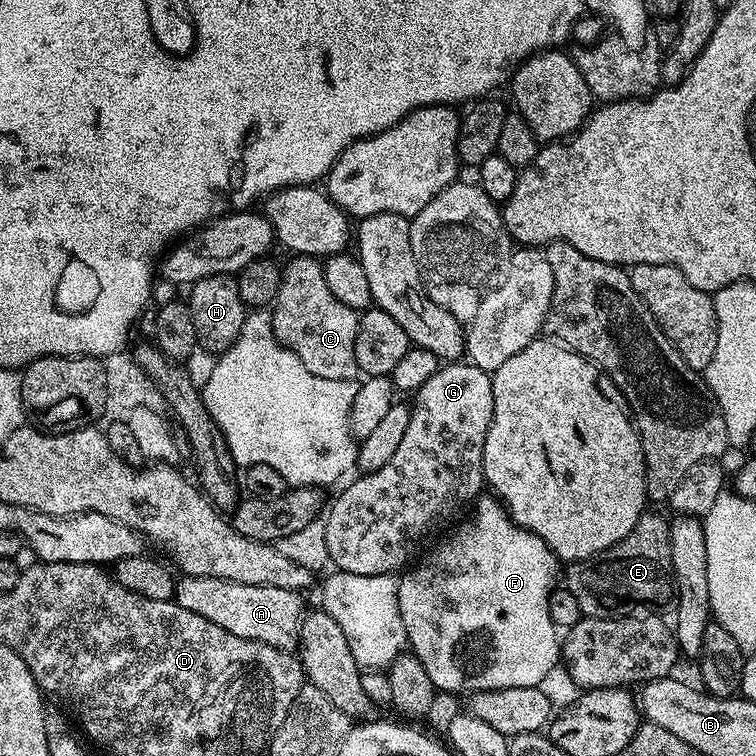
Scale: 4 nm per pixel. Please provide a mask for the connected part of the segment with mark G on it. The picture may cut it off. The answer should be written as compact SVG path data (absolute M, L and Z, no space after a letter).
M448 362L430 378L426 378L426 382L422 382L422 386L416 389L414 393L414 399L416 399L416 405L414 403L411 405L410 422L406 426L406 434L402 434L402 443L399 444L398 450L394 450L394 458L390 458L390 462L386 466L382 466L382 470L357 475L357 480L333 504L331 501L330 507L327 509L326 517L328 516L328 520L323 521L323 526L326 530L326 550L328 551L329 561L333 565L336 564L335 567L341 572L349 572L350 574L386 574L387 576L399 573L409 563L409 561L407 562L408 556L414 555L416 547L431 534L432 527L436 523L450 523L449 525L451 525L457 519L455 516L464 507L467 509L481 495L482 489L485 487L482 454L484 453L488 427L494 414L494 390L492 389L491 375L471 362Z

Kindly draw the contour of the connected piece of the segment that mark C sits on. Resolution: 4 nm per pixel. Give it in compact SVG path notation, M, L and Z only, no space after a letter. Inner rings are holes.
M297 255L282 268L280 289L272 312L272 328L280 343L288 348L318 378L352 380L357 375L354 338L360 316L350 306L342 306L330 286L326 286L324 265L315 256ZM355 374L355 375L354 375Z

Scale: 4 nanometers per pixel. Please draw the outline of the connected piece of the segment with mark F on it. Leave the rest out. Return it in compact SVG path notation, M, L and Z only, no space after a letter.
M481 495L475 501L471 512L472 517L465 524L457 523L455 525L456 532L450 533L417 568L409 567L399 577L398 610L402 614L402 626L407 647L410 649L411 655L418 657L422 666L426 666L426 674L430 674L430 682L434 682L434 686L441 693L465 692L465 694L471 694L473 692L489 692L490 690L510 690L518 686L535 688L543 685L545 683L543 680L551 674L552 667L558 664L562 656L562 640L554 622L550 622L550 602L548 601L552 591L558 587L559 580L556 579L559 576L561 579L562 562L552 553L550 546L546 546L546 542L542 542L542 538L518 527L508 517L508 511L504 509L504 505L491 495Z

